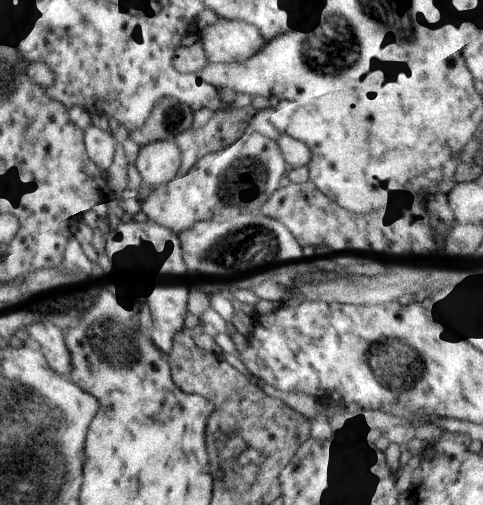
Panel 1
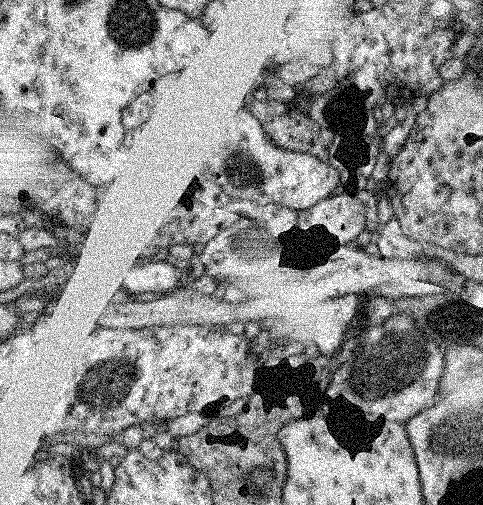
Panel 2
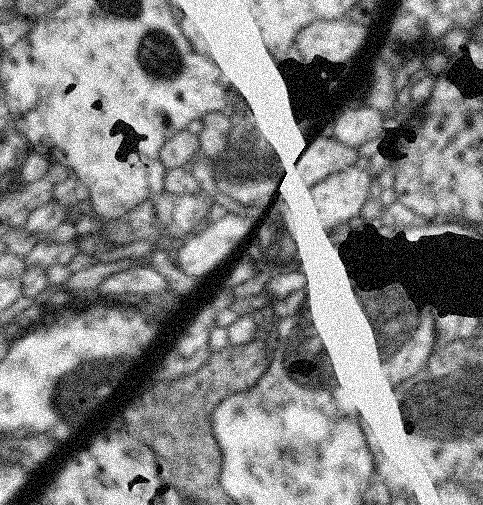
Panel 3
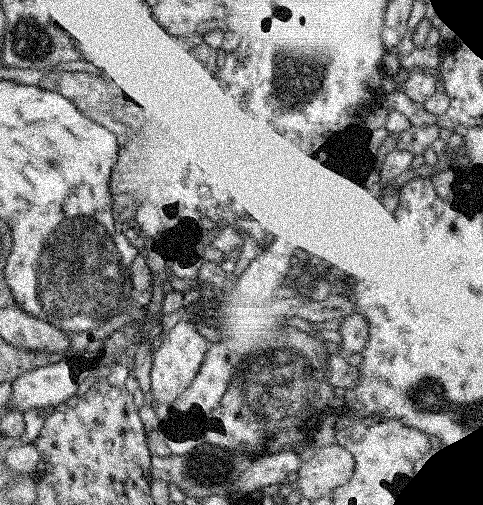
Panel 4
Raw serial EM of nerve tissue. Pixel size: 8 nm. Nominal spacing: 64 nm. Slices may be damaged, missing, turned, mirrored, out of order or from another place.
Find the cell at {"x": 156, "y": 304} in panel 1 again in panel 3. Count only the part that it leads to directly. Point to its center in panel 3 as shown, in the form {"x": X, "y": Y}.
{"x": 279, "y": 286}

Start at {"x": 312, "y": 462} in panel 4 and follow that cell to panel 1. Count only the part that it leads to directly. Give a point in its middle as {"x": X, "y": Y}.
{"x": 228, "y": 42}

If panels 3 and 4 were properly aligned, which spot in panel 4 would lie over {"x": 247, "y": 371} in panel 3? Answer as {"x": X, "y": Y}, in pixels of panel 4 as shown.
{"x": 119, "y": 190}

